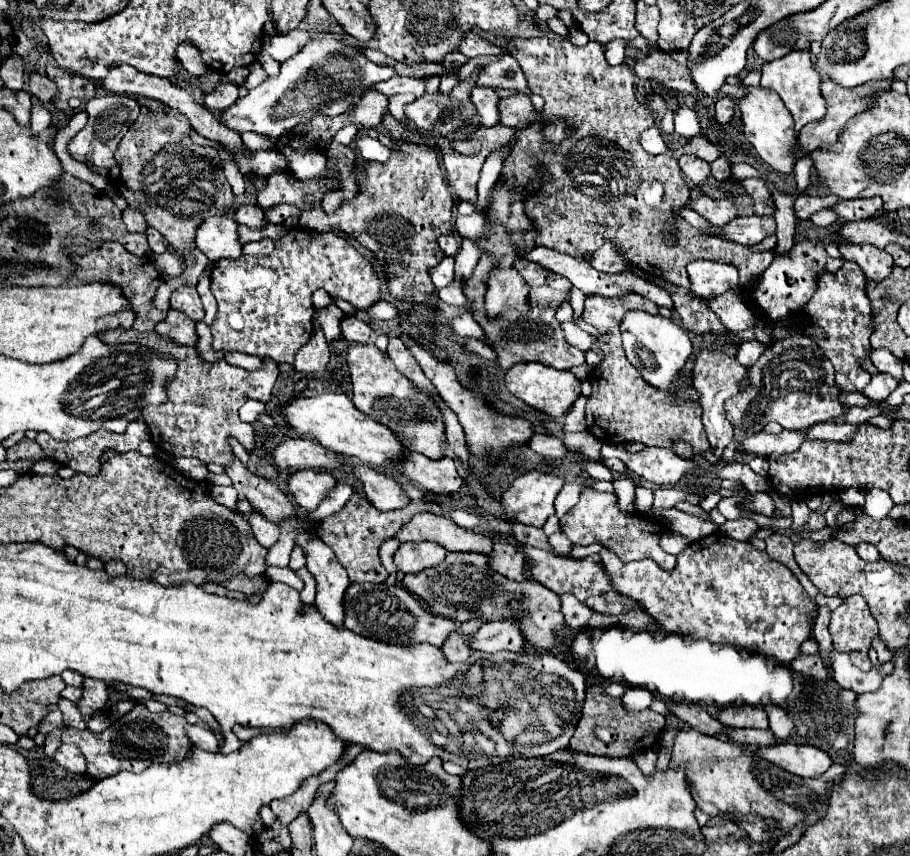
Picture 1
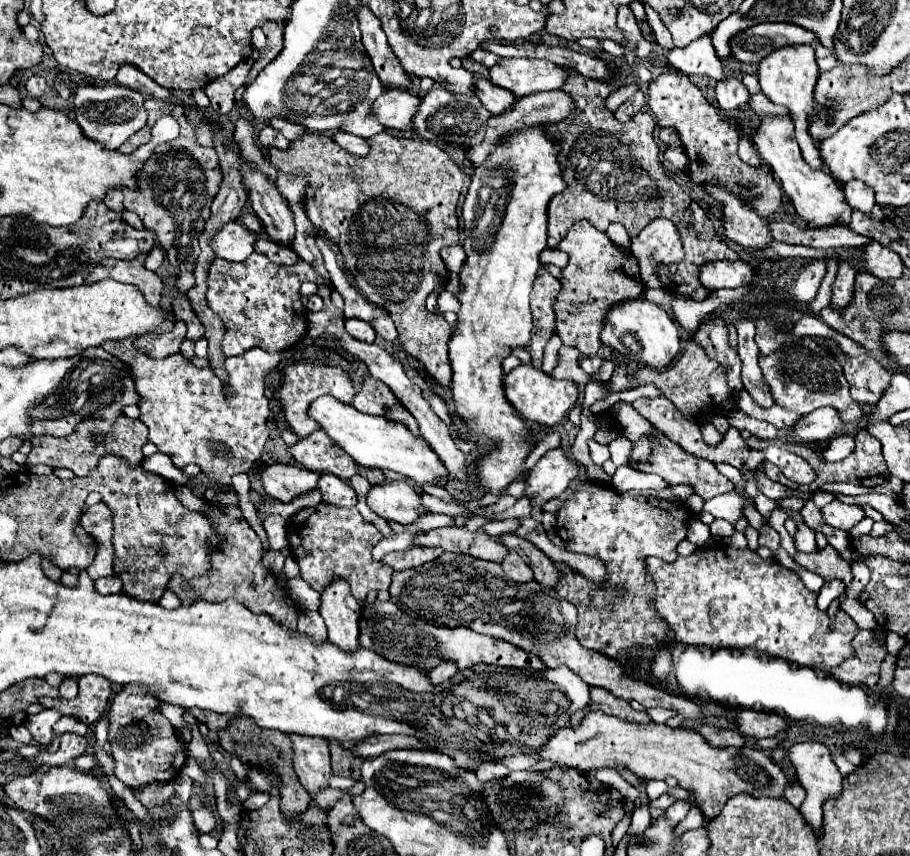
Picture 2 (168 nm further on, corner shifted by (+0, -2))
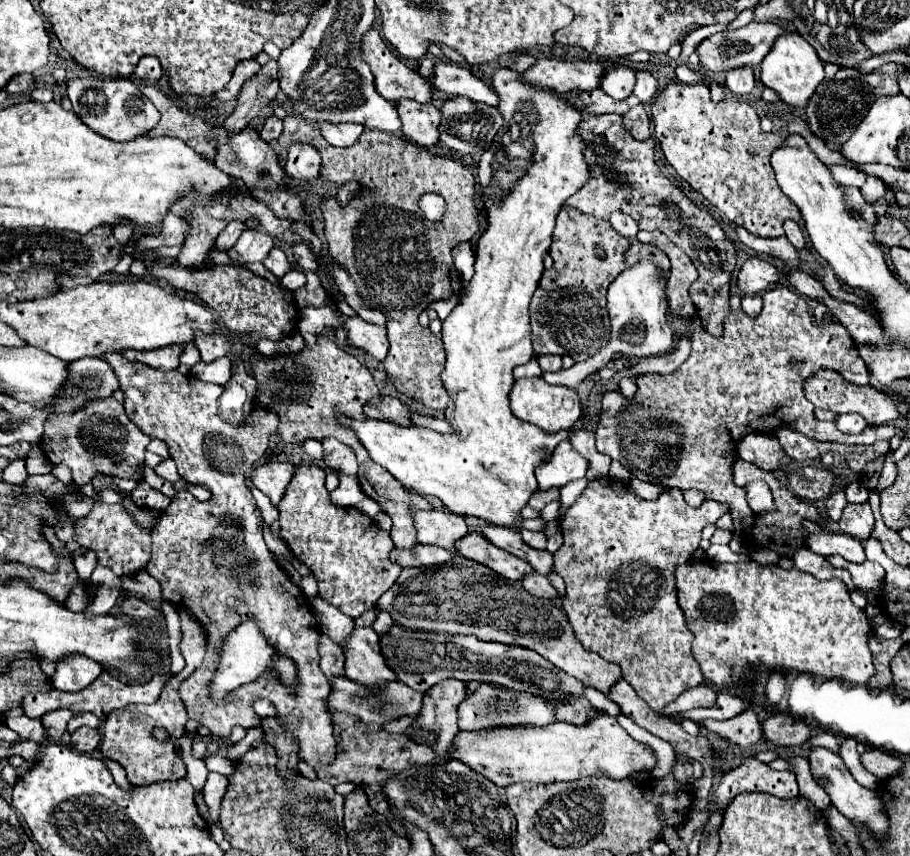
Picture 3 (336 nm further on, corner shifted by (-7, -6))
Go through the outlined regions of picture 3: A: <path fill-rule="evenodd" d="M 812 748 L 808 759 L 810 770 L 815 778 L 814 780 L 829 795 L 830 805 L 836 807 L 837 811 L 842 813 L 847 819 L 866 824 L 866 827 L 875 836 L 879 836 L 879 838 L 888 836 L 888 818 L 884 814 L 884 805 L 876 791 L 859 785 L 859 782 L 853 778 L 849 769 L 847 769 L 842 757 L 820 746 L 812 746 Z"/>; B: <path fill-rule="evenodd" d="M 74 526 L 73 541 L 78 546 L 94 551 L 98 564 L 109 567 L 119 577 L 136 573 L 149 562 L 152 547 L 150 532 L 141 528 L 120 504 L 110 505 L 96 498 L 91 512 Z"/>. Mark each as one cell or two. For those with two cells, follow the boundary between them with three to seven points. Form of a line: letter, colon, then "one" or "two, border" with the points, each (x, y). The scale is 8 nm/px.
A: one
B: one

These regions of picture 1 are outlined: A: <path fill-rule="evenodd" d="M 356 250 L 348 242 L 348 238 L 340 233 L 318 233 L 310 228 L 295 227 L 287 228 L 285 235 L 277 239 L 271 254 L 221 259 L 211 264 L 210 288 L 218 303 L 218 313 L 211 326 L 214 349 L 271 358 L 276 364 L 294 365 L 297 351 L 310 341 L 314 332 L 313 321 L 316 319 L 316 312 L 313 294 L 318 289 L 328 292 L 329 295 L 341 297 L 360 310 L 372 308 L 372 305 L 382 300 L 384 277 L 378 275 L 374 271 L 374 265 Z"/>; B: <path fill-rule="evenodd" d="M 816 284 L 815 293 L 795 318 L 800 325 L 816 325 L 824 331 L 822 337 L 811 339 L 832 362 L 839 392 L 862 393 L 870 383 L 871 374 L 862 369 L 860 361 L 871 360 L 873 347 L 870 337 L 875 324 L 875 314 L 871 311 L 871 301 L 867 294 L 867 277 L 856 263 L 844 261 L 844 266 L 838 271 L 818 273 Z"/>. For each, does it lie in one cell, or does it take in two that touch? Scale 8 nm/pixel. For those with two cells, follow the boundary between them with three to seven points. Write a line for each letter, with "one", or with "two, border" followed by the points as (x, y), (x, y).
A: one
B: one

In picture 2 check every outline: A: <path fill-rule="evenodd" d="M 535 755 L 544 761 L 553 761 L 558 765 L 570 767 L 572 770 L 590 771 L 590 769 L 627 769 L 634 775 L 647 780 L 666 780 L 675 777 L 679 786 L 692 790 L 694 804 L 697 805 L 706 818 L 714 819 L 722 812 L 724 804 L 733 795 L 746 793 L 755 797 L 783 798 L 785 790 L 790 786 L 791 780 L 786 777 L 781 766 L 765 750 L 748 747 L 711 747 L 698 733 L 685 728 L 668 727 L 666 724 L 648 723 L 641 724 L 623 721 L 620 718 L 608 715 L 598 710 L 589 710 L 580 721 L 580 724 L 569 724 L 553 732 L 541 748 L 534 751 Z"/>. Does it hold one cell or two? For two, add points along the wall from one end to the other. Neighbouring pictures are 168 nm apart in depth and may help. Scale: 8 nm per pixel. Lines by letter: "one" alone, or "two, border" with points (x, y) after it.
A: one

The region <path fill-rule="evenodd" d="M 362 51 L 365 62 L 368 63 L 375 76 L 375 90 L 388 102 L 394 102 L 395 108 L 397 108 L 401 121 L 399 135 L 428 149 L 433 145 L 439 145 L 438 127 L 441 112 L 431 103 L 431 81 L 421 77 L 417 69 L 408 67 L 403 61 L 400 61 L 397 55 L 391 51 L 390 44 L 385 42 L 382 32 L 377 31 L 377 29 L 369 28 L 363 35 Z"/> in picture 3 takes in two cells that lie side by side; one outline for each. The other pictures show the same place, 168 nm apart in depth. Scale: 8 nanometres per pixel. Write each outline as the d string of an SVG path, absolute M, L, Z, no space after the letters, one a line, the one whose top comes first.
M369 28L363 35L362 51L365 62L368 63L375 76L375 90L388 102L398 102L399 99L404 98L421 104L432 102L431 81L421 77L417 69L415 70L411 66L408 67L403 61L399 60L397 55L394 55L393 51L391 51L390 44L385 42L382 32Z
M404 98L394 102L394 105L401 121L399 135L402 138L428 149L439 145L441 112L433 103L421 104Z

